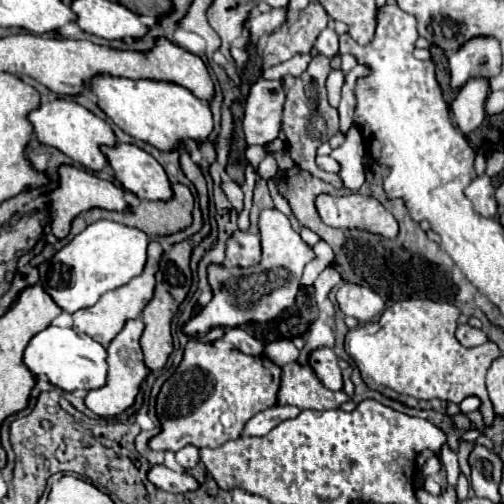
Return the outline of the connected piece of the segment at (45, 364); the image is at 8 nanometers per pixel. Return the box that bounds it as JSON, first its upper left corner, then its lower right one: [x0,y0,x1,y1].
[23,326,107,392]

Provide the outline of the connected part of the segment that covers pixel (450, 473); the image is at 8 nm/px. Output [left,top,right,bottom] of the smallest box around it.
[439,444,459,484]

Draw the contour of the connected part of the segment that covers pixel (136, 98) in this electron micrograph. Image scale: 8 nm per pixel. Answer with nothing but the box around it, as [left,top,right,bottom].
[85,74,213,150]

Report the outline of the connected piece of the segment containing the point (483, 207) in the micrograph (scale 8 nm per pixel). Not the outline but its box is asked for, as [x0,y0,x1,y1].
[465,176,497,216]

